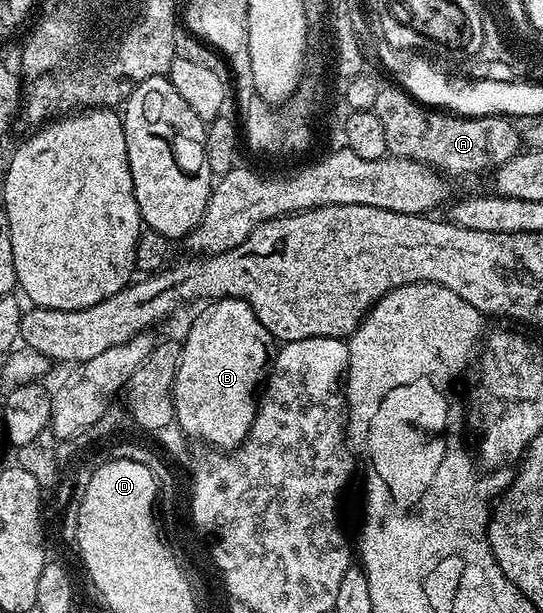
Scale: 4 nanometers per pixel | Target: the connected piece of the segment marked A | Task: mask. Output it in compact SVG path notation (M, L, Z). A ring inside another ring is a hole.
M397 84L386 90L385 87L378 89L372 111L383 123L383 136L387 136L387 148L392 157L410 158L446 176L492 172L511 160L523 146L522 135L521 138L517 135L508 117L470 118L442 112L421 105Z

